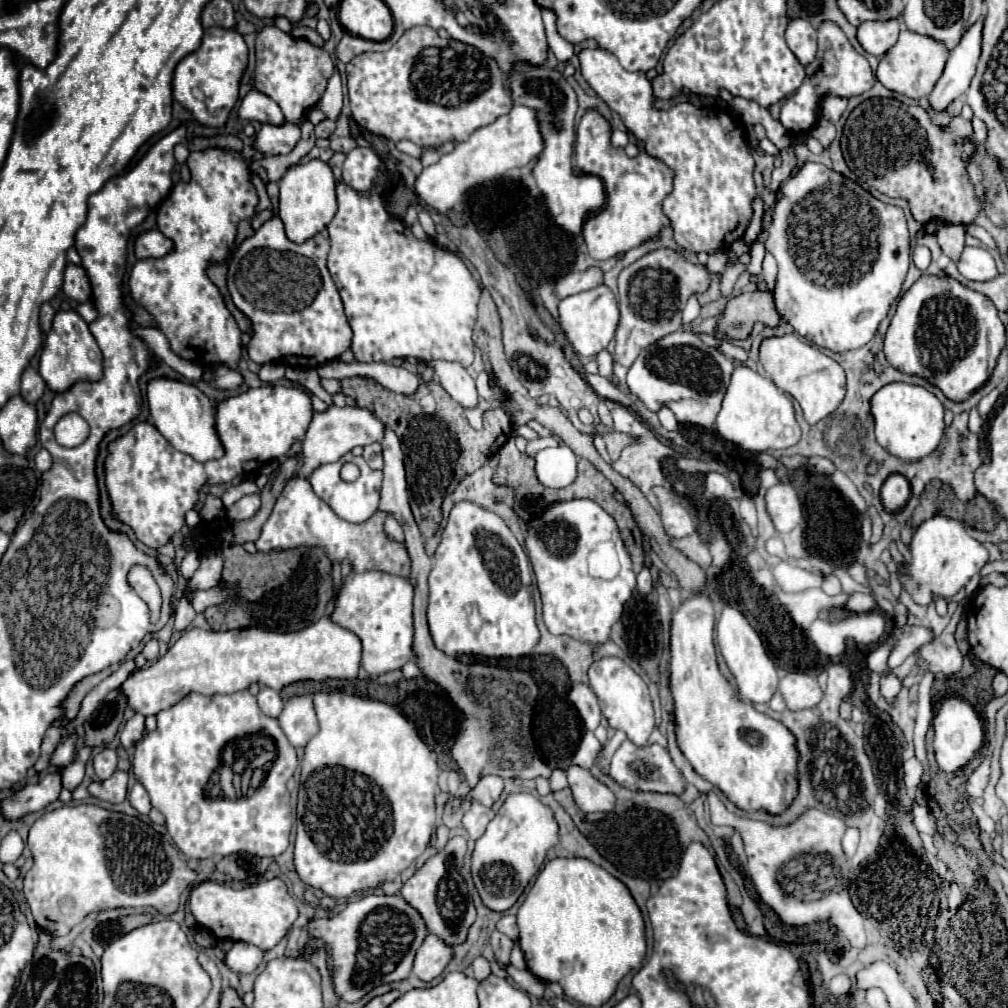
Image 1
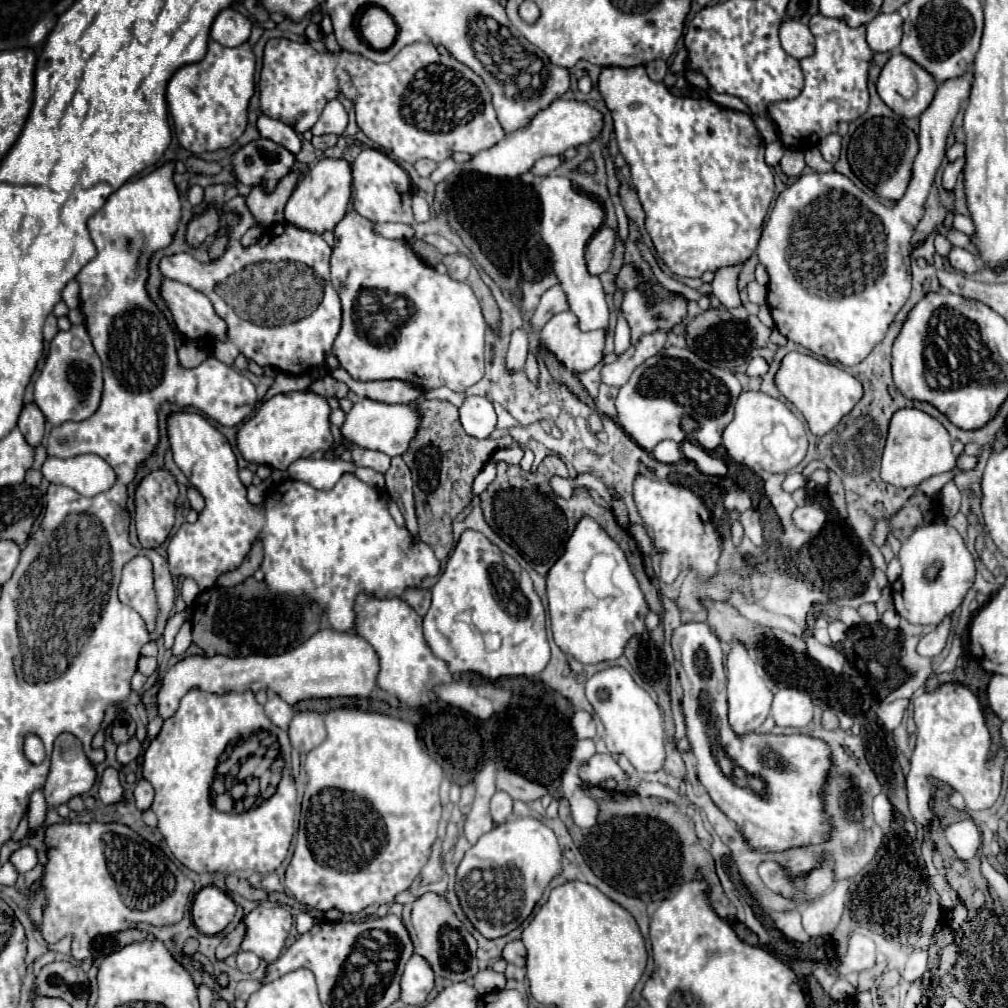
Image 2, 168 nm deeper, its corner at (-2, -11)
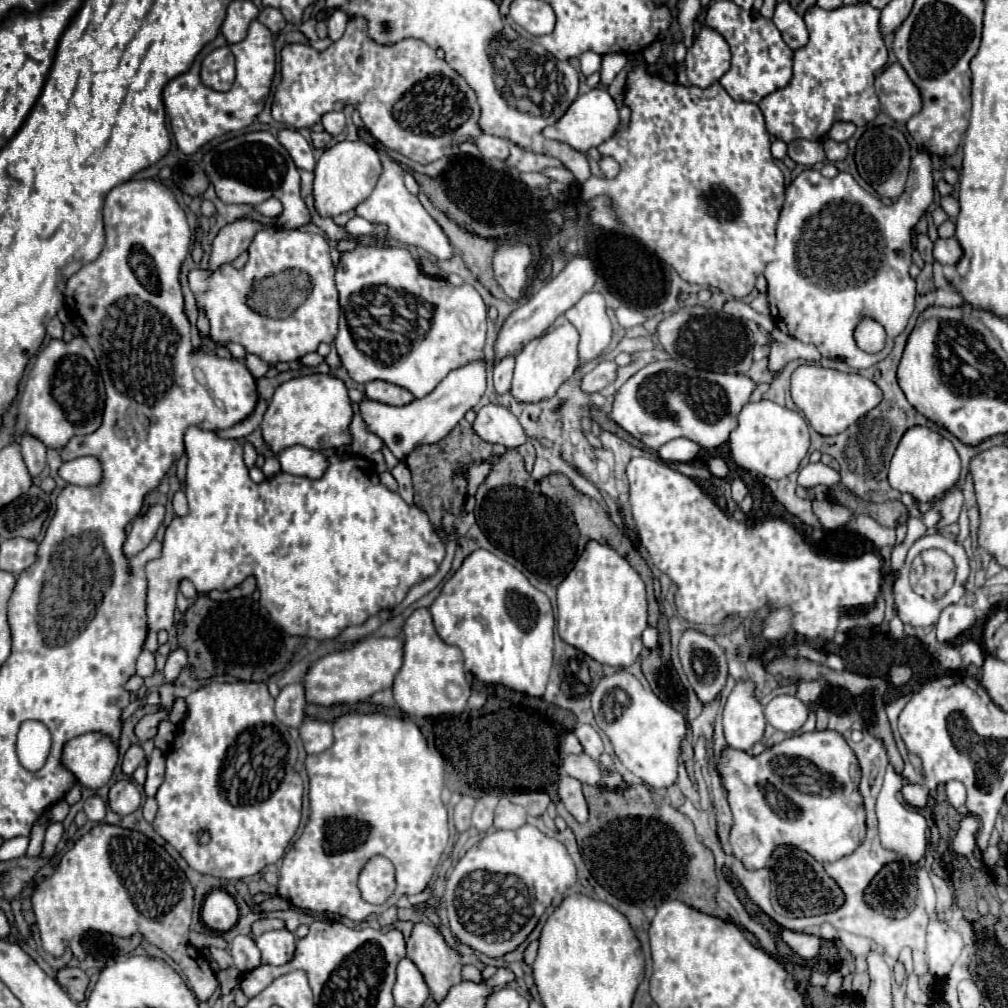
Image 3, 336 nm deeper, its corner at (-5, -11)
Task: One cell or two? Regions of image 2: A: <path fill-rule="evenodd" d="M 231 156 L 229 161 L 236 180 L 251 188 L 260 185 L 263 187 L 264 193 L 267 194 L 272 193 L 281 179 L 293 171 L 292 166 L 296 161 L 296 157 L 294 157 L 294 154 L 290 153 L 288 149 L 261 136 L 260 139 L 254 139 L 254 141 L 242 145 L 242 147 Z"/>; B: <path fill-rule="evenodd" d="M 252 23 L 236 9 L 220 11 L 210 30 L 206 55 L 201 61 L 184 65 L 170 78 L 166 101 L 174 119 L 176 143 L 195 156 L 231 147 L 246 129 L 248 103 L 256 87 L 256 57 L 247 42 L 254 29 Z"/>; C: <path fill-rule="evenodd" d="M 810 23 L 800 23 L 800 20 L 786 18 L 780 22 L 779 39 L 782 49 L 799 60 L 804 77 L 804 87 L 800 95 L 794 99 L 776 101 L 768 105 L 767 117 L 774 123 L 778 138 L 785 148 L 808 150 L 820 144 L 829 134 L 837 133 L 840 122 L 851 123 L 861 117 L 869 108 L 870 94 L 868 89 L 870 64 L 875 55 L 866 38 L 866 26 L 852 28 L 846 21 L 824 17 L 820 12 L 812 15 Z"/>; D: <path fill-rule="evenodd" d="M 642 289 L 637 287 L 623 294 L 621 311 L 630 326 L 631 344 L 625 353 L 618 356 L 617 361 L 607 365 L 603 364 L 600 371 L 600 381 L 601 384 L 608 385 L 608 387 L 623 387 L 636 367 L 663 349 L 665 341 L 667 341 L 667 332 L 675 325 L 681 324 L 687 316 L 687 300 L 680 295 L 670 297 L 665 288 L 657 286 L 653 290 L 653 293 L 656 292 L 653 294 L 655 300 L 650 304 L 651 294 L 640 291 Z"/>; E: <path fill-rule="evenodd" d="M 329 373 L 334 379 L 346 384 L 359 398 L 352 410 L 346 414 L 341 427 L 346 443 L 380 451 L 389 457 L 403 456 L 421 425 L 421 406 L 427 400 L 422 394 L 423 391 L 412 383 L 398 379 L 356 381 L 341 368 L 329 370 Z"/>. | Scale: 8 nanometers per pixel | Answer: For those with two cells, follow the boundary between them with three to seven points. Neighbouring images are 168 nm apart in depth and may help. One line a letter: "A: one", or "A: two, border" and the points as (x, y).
A: one
B: two, border (210, 38), (231, 47), (244, 41), (246, 42)
C: two, border (808, 24), (807, 27), (814, 39), (813, 51), (809, 56), (798, 59)
D: one
E: two, border (421, 394), (415, 399), (403, 403), (388, 403), (367, 397), (359, 399)

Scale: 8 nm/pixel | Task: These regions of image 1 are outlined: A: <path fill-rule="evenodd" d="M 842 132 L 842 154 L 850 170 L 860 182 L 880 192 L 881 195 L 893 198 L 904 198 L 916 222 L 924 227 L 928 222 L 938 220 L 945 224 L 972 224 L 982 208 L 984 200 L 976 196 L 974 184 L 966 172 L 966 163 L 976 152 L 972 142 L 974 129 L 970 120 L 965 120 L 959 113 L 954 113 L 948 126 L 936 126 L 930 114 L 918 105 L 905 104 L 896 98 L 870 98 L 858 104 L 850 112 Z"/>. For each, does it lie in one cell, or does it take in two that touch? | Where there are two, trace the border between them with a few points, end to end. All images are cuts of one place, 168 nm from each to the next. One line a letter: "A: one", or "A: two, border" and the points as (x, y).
A: one

